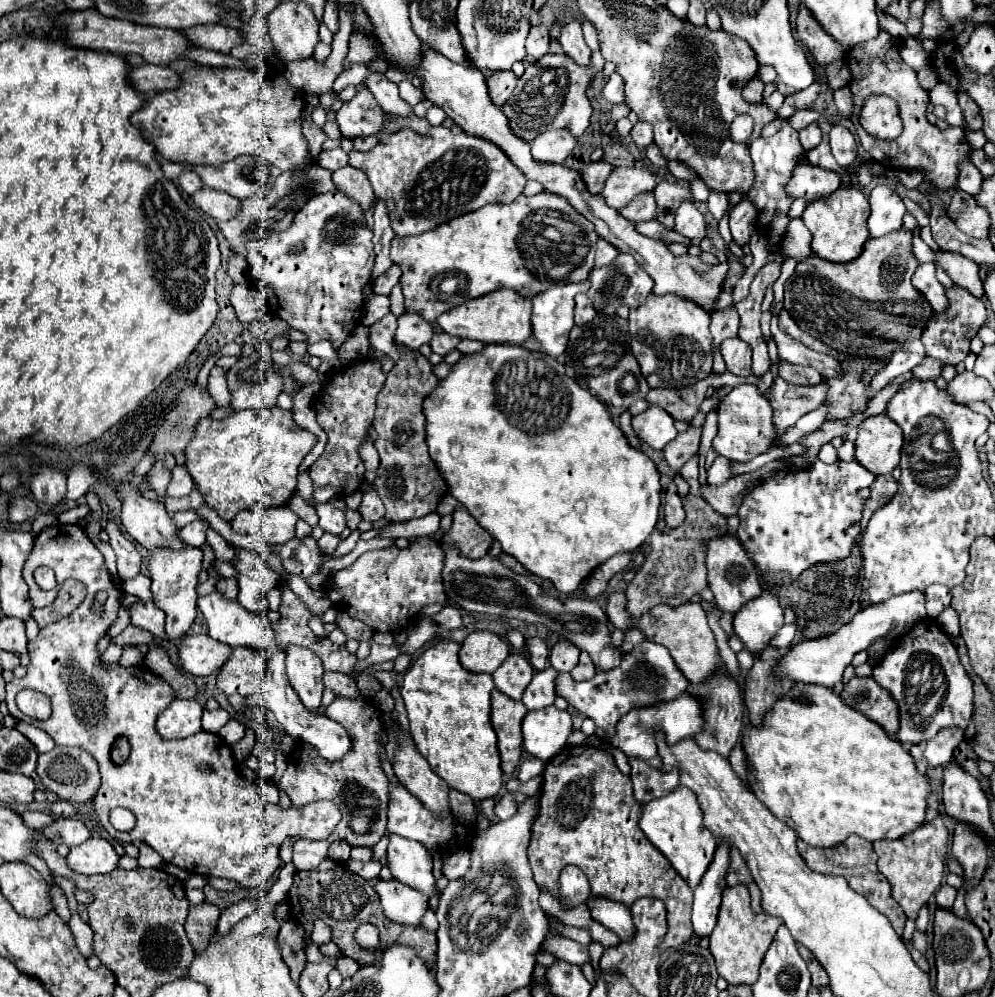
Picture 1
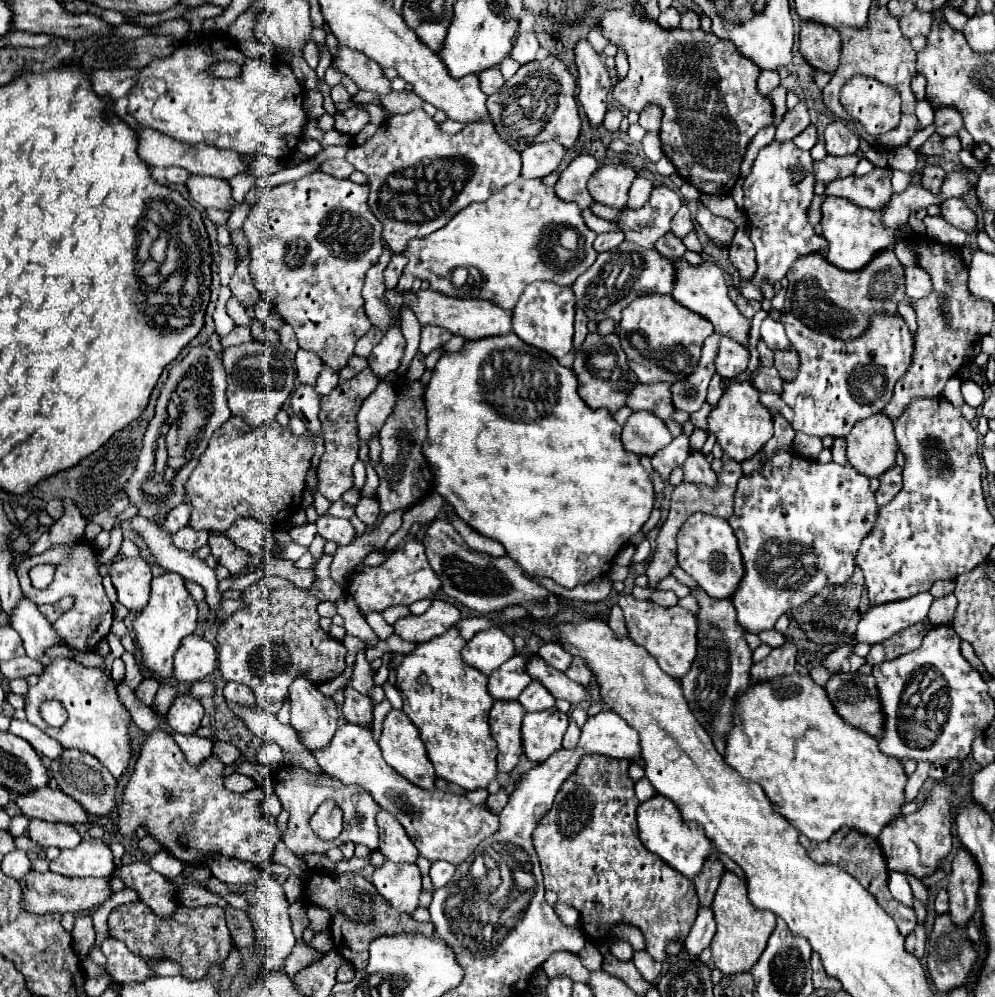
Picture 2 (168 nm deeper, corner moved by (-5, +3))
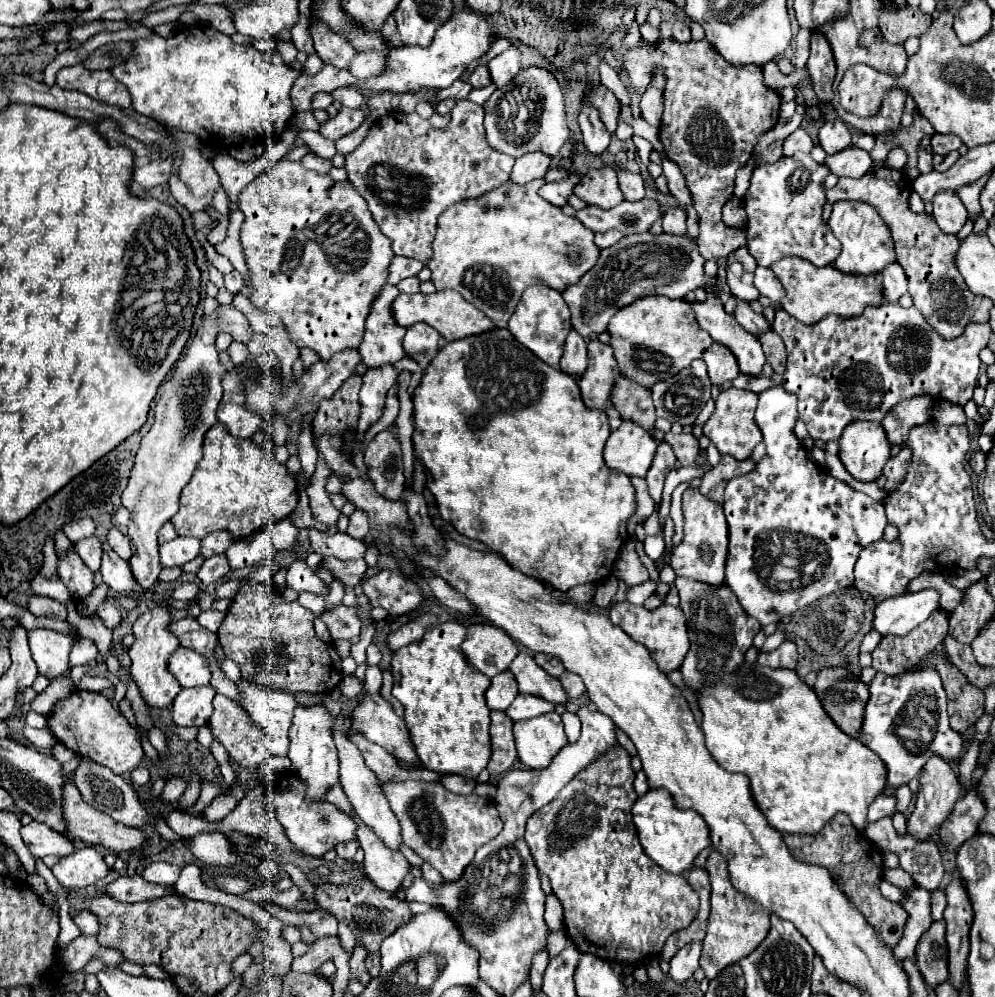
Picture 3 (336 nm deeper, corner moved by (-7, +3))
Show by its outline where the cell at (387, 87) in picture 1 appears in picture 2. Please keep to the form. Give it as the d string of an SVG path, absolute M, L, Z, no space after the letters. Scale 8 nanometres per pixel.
M338 45L336 53L332 57L332 63L338 71L348 75L358 85L358 89L374 91L378 95L388 95L390 93L390 87L388 87L390 81L382 75L380 65L370 61L366 55L358 53L358 51L352 51L344 45Z

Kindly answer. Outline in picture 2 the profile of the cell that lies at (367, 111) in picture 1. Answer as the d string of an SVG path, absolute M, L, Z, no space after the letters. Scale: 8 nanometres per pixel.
M346 109L340 115L334 115L334 129L344 135L356 135L368 123L368 113L362 109Z

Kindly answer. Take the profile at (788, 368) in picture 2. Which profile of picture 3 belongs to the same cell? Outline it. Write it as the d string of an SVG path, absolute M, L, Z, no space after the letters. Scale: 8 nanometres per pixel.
M768 331L764 335L758 337L762 347L764 347L764 355L766 355L766 361L772 365L774 373L782 375L784 373L784 365L788 361L788 353L784 349L784 343L780 341L780 337L774 333L774 331Z

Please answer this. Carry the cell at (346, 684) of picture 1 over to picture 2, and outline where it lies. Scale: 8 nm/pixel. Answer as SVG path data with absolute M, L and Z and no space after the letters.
M346 687L346 701L342 705L342 713L344 713L346 721L370 729L372 727L372 709L374 709L374 705L368 695L362 695L362 693L354 691L352 687Z

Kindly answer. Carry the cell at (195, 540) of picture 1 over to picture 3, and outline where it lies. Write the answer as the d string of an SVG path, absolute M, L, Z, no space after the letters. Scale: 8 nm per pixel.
M176 537L160 545L162 567L176 567L192 561L200 553L200 539L196 537Z

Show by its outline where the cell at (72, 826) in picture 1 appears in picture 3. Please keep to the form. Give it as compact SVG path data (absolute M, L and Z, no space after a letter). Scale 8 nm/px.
M32 821L26 827L22 827L20 833L22 833L22 841L26 843L26 847L34 857L44 857L44 855L64 857L76 851L72 839L38 821Z

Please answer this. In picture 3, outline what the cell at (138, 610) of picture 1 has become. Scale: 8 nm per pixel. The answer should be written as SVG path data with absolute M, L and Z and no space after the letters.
M106 549L102 555L102 567L104 583L110 585L110 589L118 595L132 595L136 589L136 579L132 575L132 567L128 561L120 559L112 549Z

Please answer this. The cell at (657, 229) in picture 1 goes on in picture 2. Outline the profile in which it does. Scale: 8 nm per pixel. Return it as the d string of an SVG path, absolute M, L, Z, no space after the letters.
M596 202L592 204L590 209L596 216L609 221L617 221L620 214L619 209L614 209Z

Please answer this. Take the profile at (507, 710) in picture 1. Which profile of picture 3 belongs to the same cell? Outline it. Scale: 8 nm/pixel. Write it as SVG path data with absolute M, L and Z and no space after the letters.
M492 711L490 717L492 717L492 723L490 723L492 757L488 763L488 771L490 775L504 775L518 759L514 731L512 731L514 723L504 711Z

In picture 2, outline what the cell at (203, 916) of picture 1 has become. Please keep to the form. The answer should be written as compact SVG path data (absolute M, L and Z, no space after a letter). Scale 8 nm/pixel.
M134 901L120 905L108 915L108 935L112 939L124 941L126 947L144 959L170 959L182 965L182 977L200 981L208 975L212 965L222 963L230 949L234 947L232 935L226 927L226 917L222 907L182 907L174 911L172 917L158 917L146 903Z

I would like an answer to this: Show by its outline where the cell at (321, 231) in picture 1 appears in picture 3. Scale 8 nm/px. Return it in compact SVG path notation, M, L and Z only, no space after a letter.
M280 159L278 163L274 163L268 171L260 173L238 197L240 201L240 209L244 213L244 225L240 231L240 241L244 247L244 255L246 255L246 263L250 267L250 281L254 287L254 295L252 295L252 303L262 309L262 311L270 311L276 317L282 319L284 327L290 331L292 341L298 347L308 347L314 349L324 361L328 361L328 357L348 349L348 347L358 347L362 341L362 333L364 333L364 321L368 315L368 307L374 301L376 293L380 291L380 287L386 283L388 277L388 265L390 259L394 257L394 251L390 247L390 241L384 237L384 233L380 231L380 227L376 225L376 221L372 221L372 213L368 211L368 205L364 201L364 197L360 197L360 193L356 193L354 185L350 181L342 181L342 183L334 183L334 179L330 175L320 175L316 171L306 169L302 163L296 161L284 161Z

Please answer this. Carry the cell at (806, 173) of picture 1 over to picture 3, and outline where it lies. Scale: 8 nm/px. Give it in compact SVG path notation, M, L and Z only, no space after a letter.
M852 147L852 149L844 149L840 153L828 155L824 165L836 177L862 177L864 173L868 173L872 169L872 159L870 159L868 151Z

